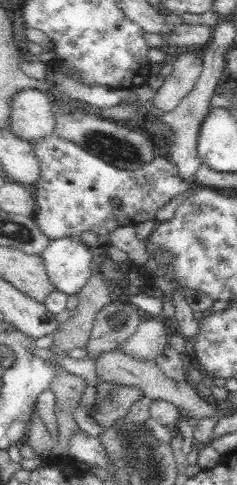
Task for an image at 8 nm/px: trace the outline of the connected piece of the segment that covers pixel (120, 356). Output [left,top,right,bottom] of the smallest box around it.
[93,348,215,420]

